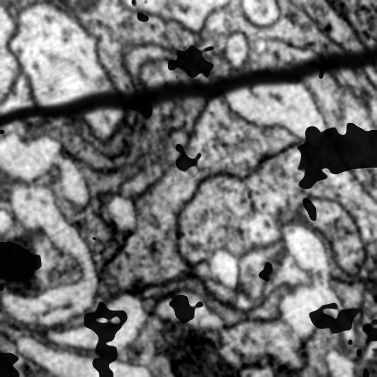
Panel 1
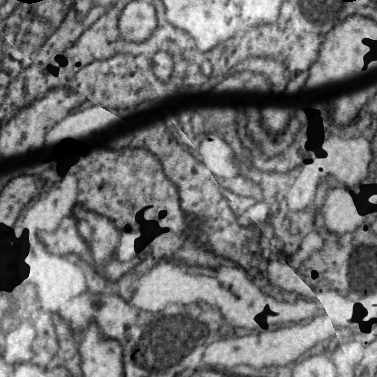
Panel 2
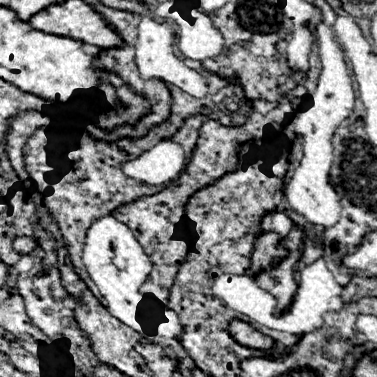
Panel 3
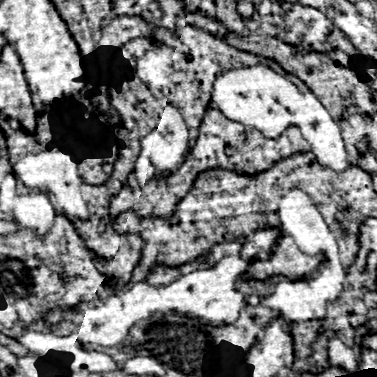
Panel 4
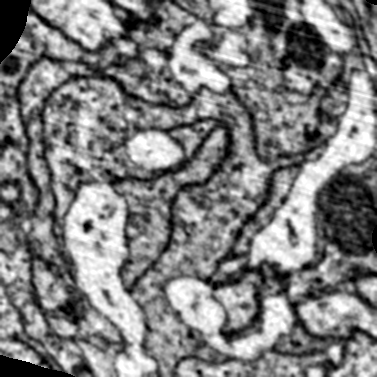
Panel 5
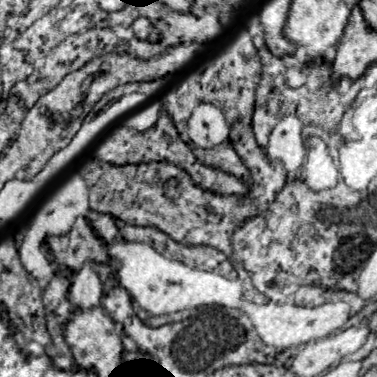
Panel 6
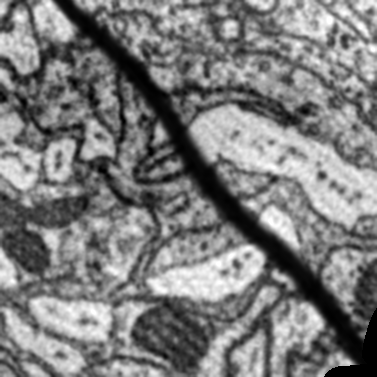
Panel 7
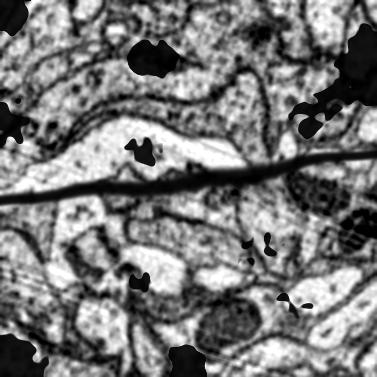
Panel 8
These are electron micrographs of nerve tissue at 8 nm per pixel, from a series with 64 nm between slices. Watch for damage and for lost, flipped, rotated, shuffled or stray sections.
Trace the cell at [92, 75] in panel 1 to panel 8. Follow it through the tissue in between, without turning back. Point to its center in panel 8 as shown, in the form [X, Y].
[326, 5]

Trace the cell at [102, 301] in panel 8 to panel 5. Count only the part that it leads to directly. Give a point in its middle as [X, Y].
[339, 314]

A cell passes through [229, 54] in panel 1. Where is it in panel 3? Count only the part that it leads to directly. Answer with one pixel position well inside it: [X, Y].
[24, 246]

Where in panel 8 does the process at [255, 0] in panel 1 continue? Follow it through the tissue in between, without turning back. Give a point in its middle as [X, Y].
[87, 0]

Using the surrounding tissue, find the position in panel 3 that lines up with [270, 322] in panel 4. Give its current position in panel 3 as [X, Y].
[337, 258]

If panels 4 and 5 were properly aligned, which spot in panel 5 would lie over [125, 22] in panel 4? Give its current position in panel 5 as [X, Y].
[31, 82]

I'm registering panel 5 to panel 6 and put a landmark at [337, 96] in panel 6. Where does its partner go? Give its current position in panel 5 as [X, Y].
[158, 12]

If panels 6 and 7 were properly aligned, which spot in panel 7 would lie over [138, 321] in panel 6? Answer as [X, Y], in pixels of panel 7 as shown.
[245, 317]

